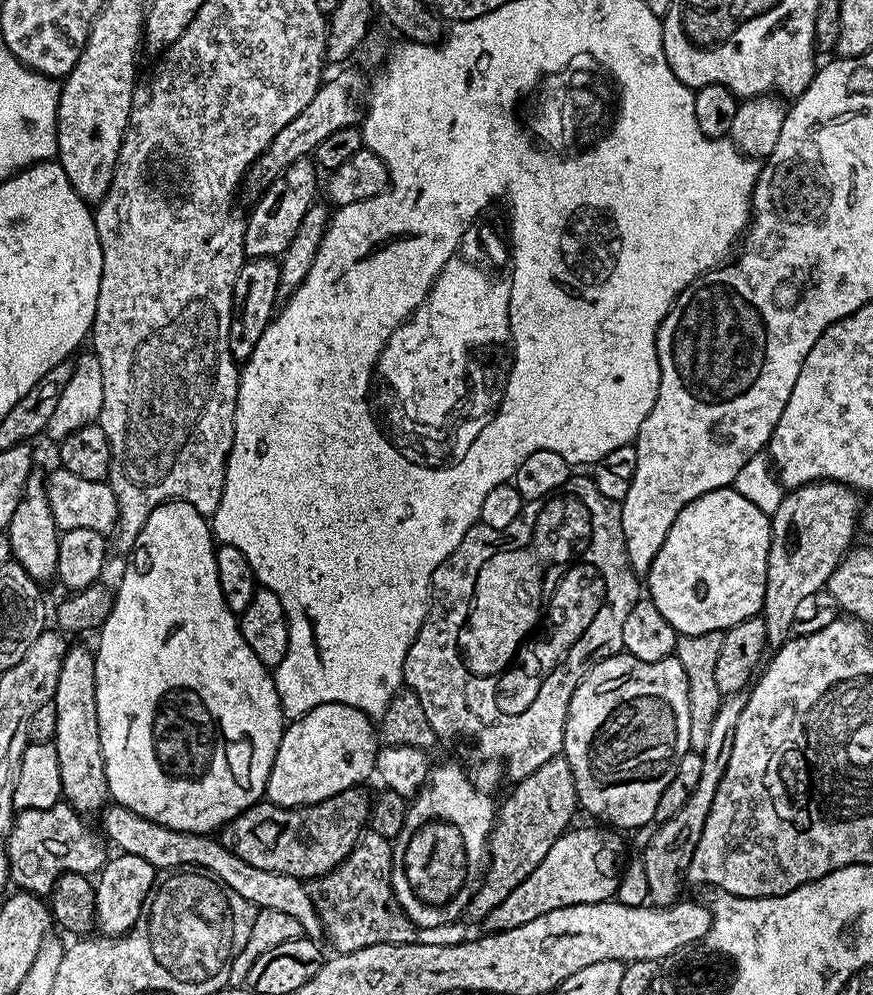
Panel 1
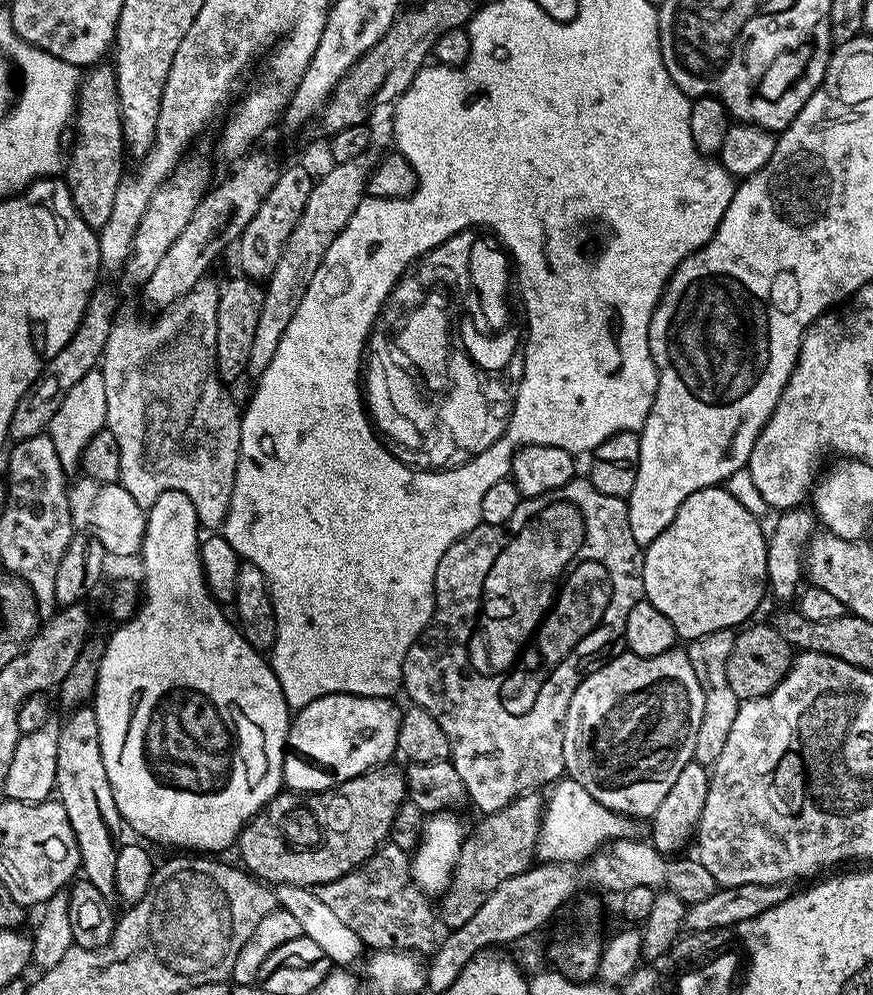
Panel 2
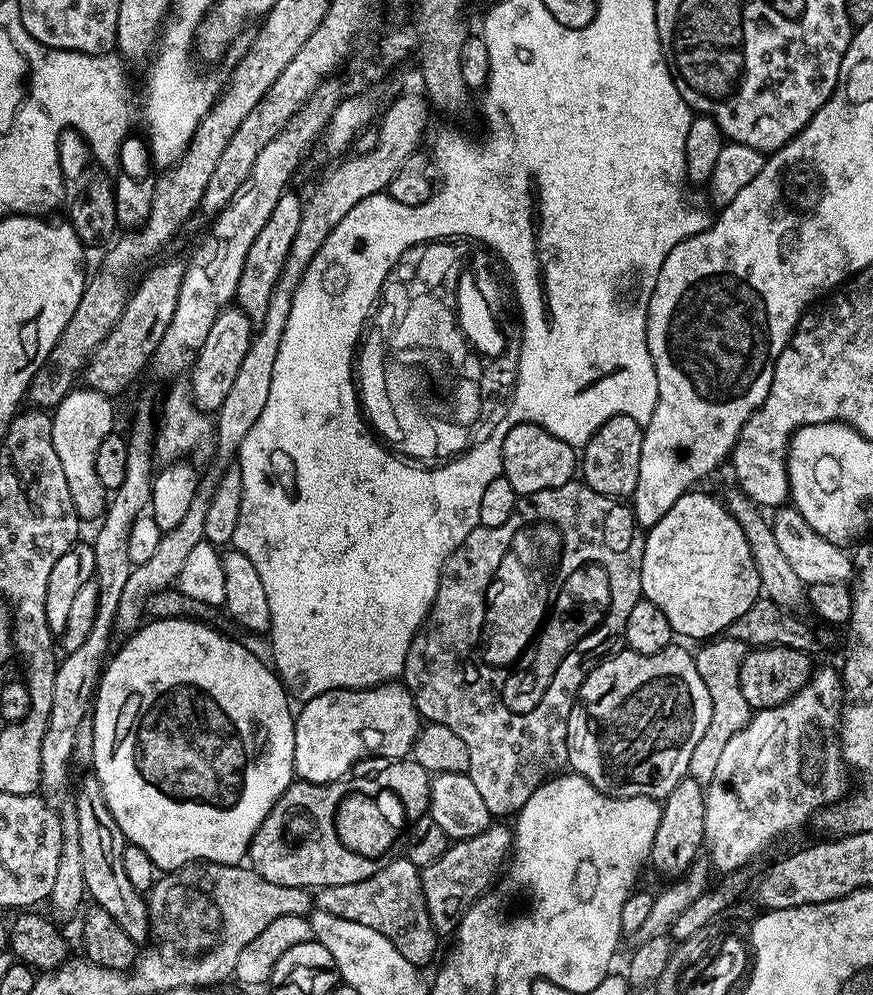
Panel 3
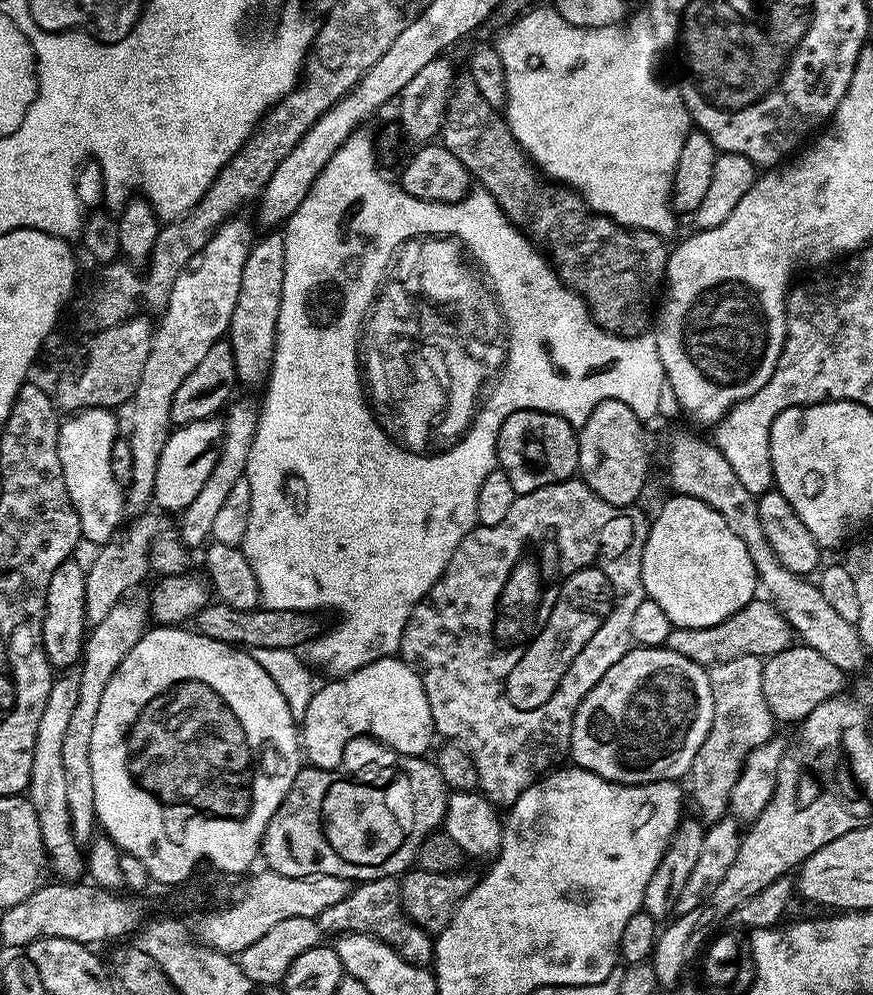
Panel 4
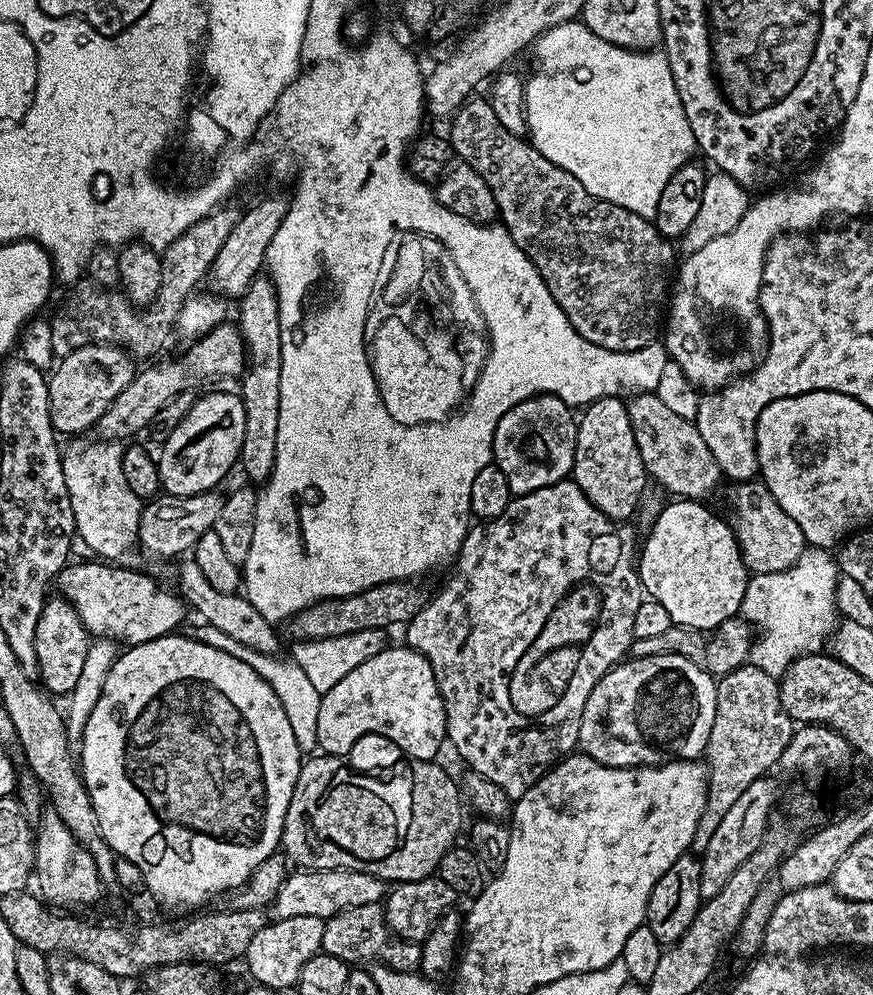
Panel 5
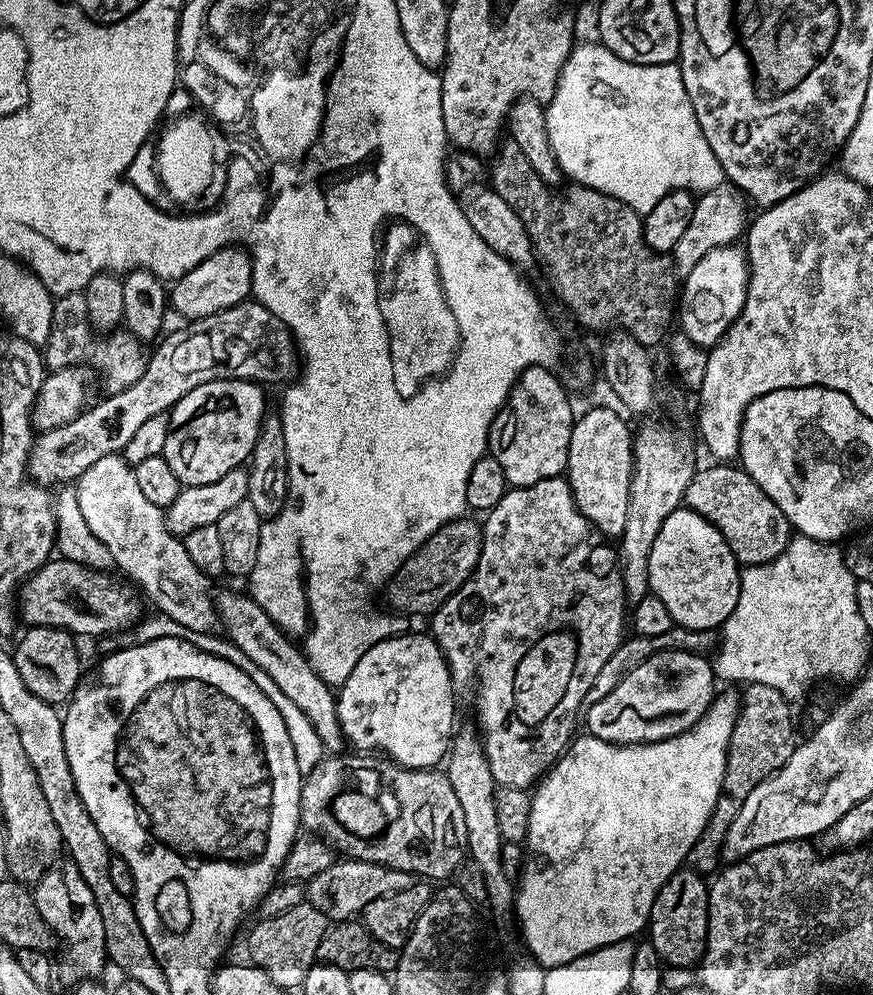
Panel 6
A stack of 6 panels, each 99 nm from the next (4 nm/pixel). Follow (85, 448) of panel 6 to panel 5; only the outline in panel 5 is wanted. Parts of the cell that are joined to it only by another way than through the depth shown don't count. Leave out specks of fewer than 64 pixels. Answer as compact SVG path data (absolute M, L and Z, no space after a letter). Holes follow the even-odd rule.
M222 323L218 327L210 329L209 332L205 334L205 336L199 337L199 339L197 339L195 342L189 344L192 345L189 346L188 353L186 353L185 356L178 357L176 361L161 359L159 362L156 362L161 362L161 364L156 364L153 366L153 368L146 369L145 372L144 369L137 371L135 378L130 382L130 386L126 386L126 390L122 390L122 394L118 394L118 398L114 398L114 402L106 410L106 414L102 414L102 418L100 419L98 425L98 432L99 435L103 437L103 439L118 440L121 442L127 441L129 438L132 438L127 438L127 436L132 436L135 434L135 432L142 431L143 428L147 429L149 425L151 425L152 421L155 420L156 415L158 414L158 410L162 410L162 406L166 406L166 402L170 402L178 394L182 394L183 392L192 392L193 390L196 390L196 387L198 387L199 384L204 384L207 382L208 376L236 376L235 378L243 377L246 367L246 349L244 347L244 339L242 339L242 337L240 336L240 329L235 323Z

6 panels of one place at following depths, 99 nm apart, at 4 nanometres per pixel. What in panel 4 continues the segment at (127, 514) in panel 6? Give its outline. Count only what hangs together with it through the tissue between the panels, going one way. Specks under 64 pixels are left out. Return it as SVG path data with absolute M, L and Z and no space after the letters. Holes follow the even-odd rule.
M83 408L80 412L71 413L61 423L58 434L58 458L62 462L62 474L66 490L70 494L70 502L78 514L80 535L85 541L89 540L90 543L96 544L95 546L109 543L117 535L116 527L119 526L120 519L126 516L125 489L114 478L114 470L110 470L110 450L122 432L122 424L120 428L116 415L117 413L111 408Z

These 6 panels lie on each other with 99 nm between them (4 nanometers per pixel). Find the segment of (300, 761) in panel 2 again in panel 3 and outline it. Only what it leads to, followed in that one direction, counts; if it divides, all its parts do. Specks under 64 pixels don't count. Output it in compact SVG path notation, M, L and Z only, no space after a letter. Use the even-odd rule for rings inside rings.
M400 682L378 684L375 688L330 690L307 697L303 704L304 709L301 712L299 709L294 716L294 773L299 779L315 784L345 779L353 771L351 768L367 756L385 756L383 759L388 762L405 759L422 727L422 717L414 698Z

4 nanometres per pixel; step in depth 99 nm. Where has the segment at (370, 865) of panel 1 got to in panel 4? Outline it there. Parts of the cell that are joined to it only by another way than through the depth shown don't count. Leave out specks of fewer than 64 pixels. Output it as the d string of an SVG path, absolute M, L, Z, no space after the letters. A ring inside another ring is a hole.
M395 876L357 883L348 896L342 898L342 902L330 906L330 910L322 910L318 923L321 933L328 935L329 932L329 937L335 938L346 932L361 932L367 936L377 936L414 966L428 968L433 963L433 937L426 929L412 923L412 919L404 912L400 901L400 880Z

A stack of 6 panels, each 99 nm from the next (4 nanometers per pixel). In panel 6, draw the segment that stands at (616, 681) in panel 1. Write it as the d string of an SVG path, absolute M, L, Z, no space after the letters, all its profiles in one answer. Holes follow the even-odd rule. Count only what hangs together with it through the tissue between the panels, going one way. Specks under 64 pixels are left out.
M659 652L654 658L646 658L638 670L630 670L602 702L587 705L587 735L602 738L611 744L653 744L666 738L674 738L690 726L694 726L706 714L712 704L714 689L713 665L704 656L695 656L692 652Z

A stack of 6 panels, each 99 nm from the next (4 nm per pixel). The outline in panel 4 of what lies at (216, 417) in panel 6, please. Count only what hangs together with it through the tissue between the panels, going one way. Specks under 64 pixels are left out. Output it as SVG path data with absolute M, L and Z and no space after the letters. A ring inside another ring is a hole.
M223 419L199 420L193 424L177 427L171 433L162 450L162 458L158 458L158 478L154 482L155 507L165 508L173 514L179 513L202 490L206 478L210 478L210 470L214 470L214 462L220 453L220 439L224 437Z

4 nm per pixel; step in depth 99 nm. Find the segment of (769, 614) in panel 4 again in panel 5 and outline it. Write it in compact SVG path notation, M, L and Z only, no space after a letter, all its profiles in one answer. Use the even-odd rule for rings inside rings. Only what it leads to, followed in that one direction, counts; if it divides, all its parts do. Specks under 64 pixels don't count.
M733 618L713 628L695 628L672 624L670 630L662 634L653 634L650 638L635 638L630 649L635 658L661 656L662 654L678 654L678 658L686 658L686 662L694 662L698 670L719 678L740 668L748 659L754 641L754 628L743 618Z

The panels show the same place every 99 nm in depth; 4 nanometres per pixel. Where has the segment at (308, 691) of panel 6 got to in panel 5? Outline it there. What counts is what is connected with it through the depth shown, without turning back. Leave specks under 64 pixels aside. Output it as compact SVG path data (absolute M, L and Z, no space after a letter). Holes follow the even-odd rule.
M184 558L180 564L180 588L179 595L185 605L196 612L200 612L199 618L205 625L217 627L223 633L230 635L237 642L242 642L243 646L248 646L254 651L260 651L264 655L275 656L281 650L280 640L276 637L277 629L254 606L243 594L222 594L219 590L214 590L210 582L202 575L202 570L198 570L198 562L191 558Z

